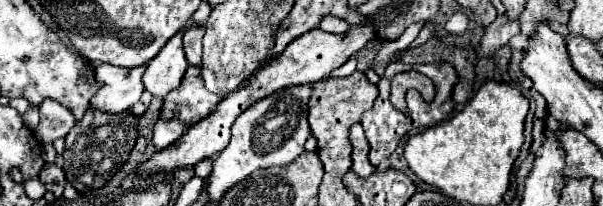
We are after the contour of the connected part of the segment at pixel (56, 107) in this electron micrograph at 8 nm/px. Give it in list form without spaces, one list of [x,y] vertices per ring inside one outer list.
[[[47,99],[39,105],[41,123],[35,129],[35,135],[41,143],[53,143],[59,137],[65,137],[71,129],[71,109],[63,107],[55,99]]]

